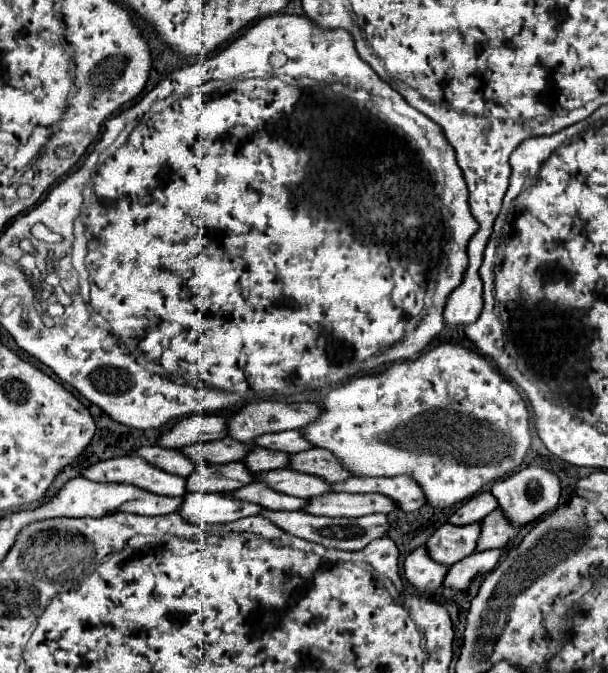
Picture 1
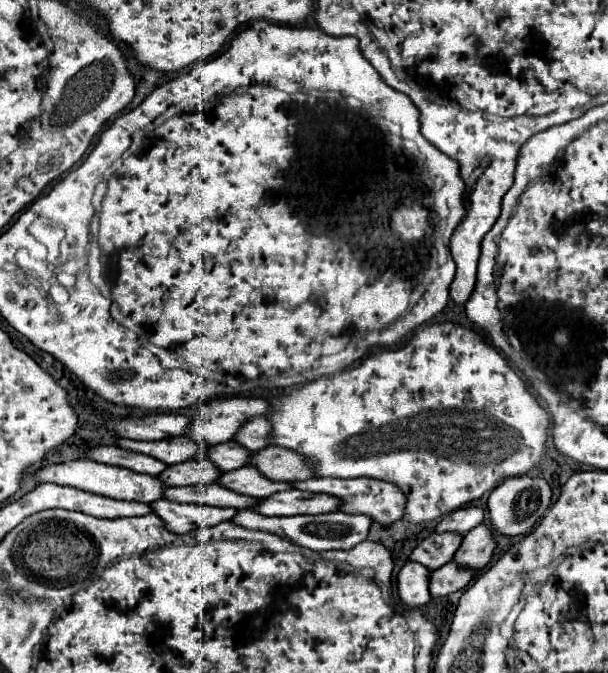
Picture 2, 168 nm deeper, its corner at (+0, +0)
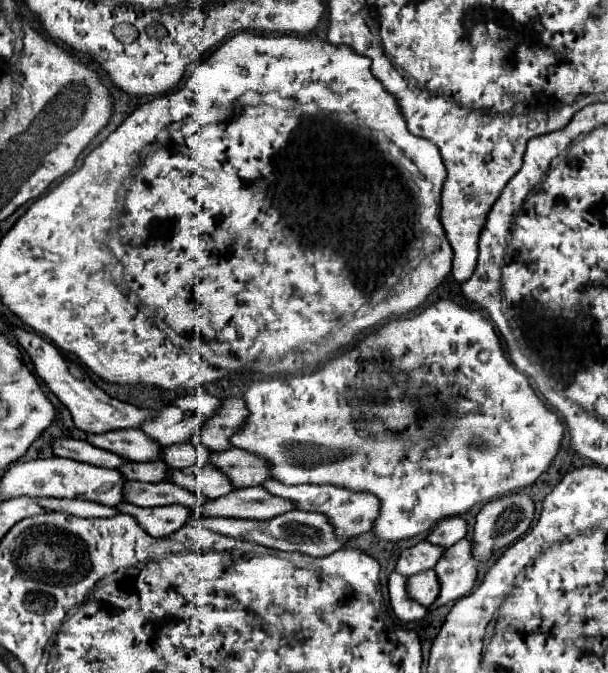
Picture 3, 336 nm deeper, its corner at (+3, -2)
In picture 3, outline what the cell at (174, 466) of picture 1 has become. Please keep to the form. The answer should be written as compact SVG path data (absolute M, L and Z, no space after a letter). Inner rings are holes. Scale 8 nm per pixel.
M61 438L61 440L55 440L53 442L53 452L55 456L61 456L61 458L71 458L71 460L77 460L77 462L87 462L87 464L93 464L93 466L103 466L103 468L115 468L119 470L121 466L117 464L127 464L129 460L113 454L113 452L107 452L103 448L97 448L89 442L83 442L83 440L73 440L73 438Z

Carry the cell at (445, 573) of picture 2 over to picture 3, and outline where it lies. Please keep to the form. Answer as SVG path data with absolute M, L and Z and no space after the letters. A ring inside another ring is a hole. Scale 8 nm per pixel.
M435 570L419 572L419 574L411 576L407 582L407 590L413 600L417 600L419 604L429 608L439 596L439 578L435 576Z

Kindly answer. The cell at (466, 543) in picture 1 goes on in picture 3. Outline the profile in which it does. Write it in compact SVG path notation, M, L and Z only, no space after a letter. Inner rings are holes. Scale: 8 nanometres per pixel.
M423 540L423 542L419 542L419 544L401 552L395 570L403 576L413 576L417 572L431 570L431 568L435 568L435 564L443 556L443 552L445 552L443 546L437 546L437 544L431 544L431 542Z

